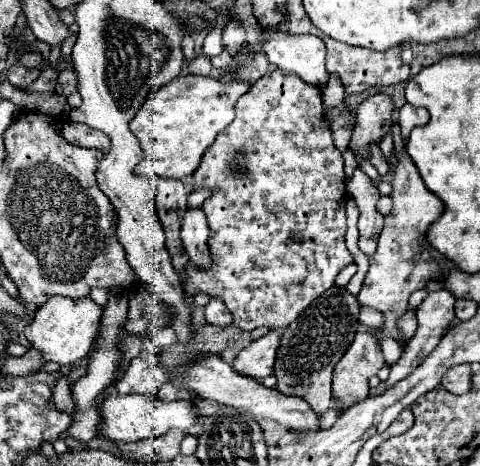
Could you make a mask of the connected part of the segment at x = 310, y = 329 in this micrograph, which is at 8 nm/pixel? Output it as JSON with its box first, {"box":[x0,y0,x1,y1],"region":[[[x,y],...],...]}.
{"box":[274,287,358,415],"region":[[[332,287],[328,293],[320,295],[294,323],[286,327],[280,339],[274,375],[278,379],[276,389],[284,395],[294,395],[304,399],[316,415],[322,415],[332,405],[330,383],[332,369],[346,353],[358,325],[358,301],[344,287]]]}

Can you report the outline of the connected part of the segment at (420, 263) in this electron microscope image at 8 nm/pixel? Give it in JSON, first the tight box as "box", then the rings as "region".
{"box":[358,149,444,339],"region":[[[406,149],[398,153],[398,165],[394,167],[394,179],[390,185],[392,185],[392,191],[390,191],[392,211],[384,217],[386,221],[378,237],[378,249],[370,257],[370,269],[366,273],[358,301],[366,307],[374,307],[384,313],[384,329],[374,331],[376,337],[392,335],[394,339],[398,339],[396,321],[406,313],[410,295],[440,275],[436,261],[428,253],[430,245],[426,241],[426,229],[430,223],[434,223],[442,215],[444,205],[424,185]]]}

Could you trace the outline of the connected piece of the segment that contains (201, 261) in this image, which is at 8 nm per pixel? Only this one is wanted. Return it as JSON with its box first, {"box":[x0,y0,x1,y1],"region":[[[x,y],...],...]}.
{"box":[182,207,208,267],"region":[[[188,207],[184,217],[182,217],[182,243],[184,249],[190,257],[192,263],[196,263],[198,267],[208,267],[208,221],[202,209],[192,209]]]}

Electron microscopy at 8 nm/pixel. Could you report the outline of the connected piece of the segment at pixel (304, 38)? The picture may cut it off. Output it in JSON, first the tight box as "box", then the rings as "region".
{"box":[260,31,328,87],"region":[[[260,31],[264,39],[264,53],[282,71],[296,73],[302,81],[314,87],[328,85],[328,71],[324,67],[324,41],[316,35],[288,35],[280,31]]]}

